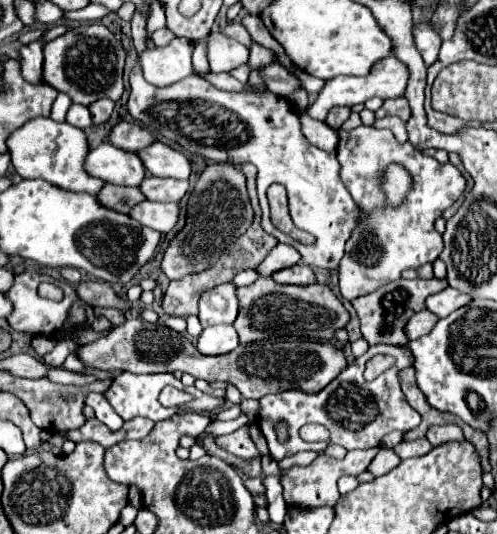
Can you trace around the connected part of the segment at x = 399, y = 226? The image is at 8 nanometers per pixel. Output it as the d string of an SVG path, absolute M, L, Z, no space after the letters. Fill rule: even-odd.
M359 126L349 132L339 130L337 160L341 164L341 182L365 212L365 220L353 230L339 264L341 296L353 300L371 294L379 286L401 278L405 268L435 262L443 252L443 238L433 224L465 192L467 182L463 174L453 164L439 164L409 142L399 144L389 130L377 130L373 126ZM391 162L403 164L413 176L407 202L399 208L385 208L383 192L379 190L379 174Z

